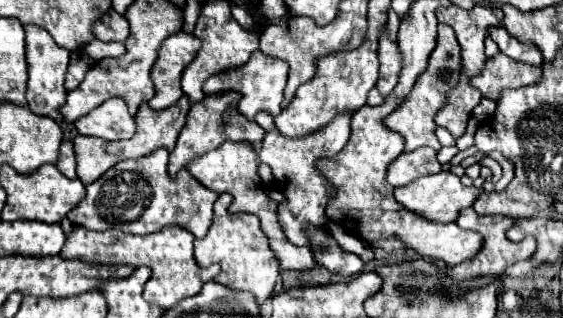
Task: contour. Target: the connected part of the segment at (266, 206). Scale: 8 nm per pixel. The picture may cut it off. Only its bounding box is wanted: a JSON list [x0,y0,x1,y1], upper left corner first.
[187,142,315,270]

